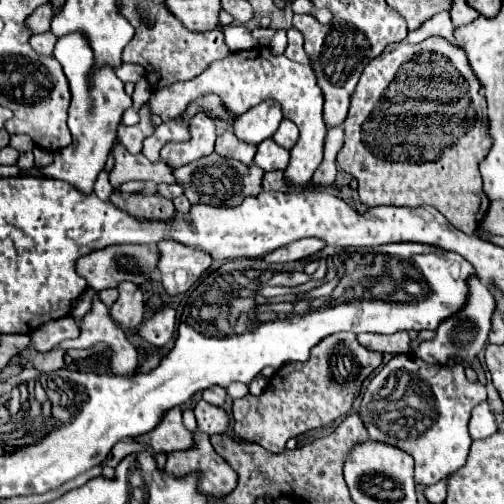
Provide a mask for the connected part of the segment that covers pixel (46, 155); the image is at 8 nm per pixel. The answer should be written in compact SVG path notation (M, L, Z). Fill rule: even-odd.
M34 147L32 151L34 157L36 157L36 167L48 167L52 163L52 151L44 151L40 147Z

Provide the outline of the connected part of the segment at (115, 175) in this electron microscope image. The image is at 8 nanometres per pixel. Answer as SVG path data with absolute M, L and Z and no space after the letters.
M116 143L112 147L112 157L114 157L114 169L110 171L110 183L118 187L120 183L142 179L142 181L154 181L154 183L174 183L172 169L164 163L150 163L142 153L132 155L124 149L122 143Z

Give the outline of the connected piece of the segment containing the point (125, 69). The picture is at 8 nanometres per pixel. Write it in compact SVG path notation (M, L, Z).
M124 63L120 69L116 69L116 75L118 75L124 83L128 83L128 81L138 83L140 79L144 79L144 69L142 69L140 65L134 65L134 63Z

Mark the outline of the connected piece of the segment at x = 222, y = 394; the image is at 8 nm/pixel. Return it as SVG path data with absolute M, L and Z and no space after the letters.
M208 387L208 391L202 391L202 399L210 405L222 407L226 401L226 389L224 387Z

